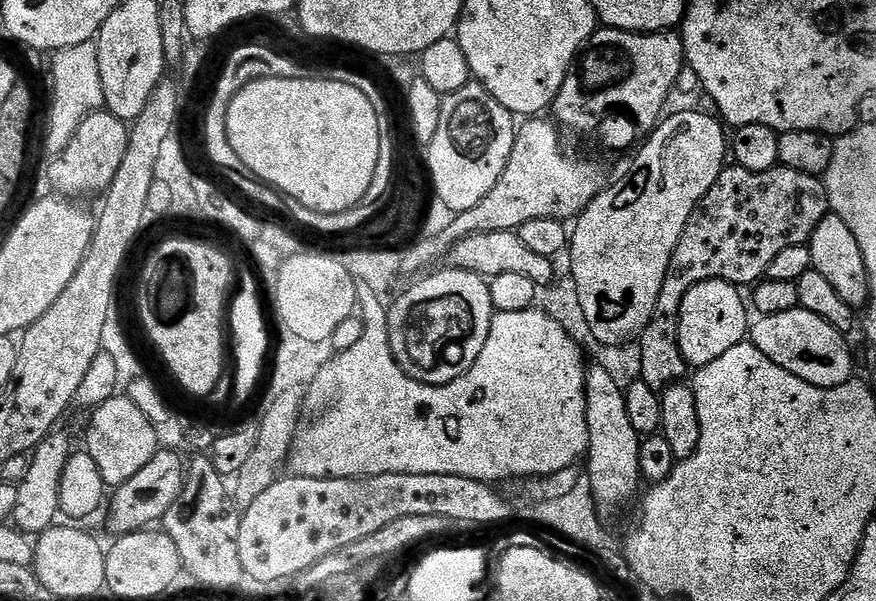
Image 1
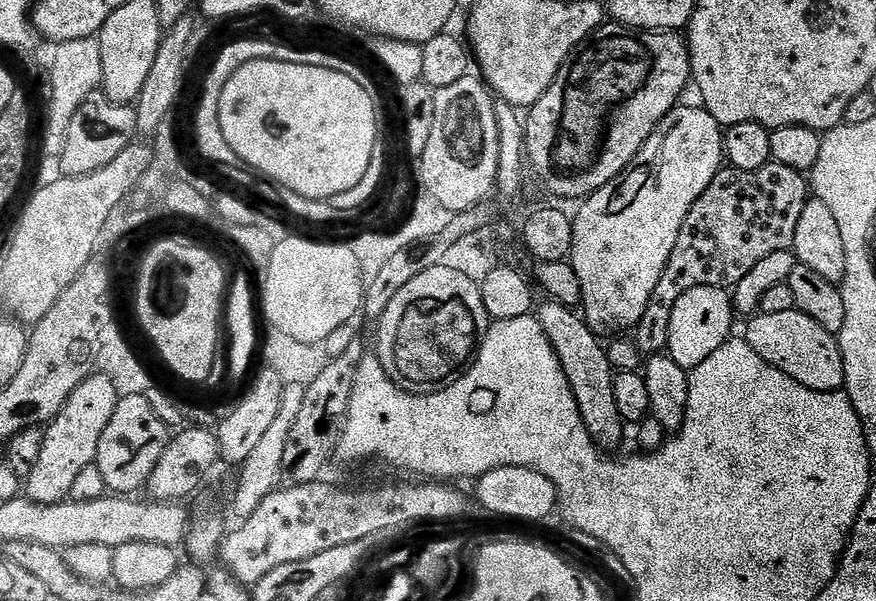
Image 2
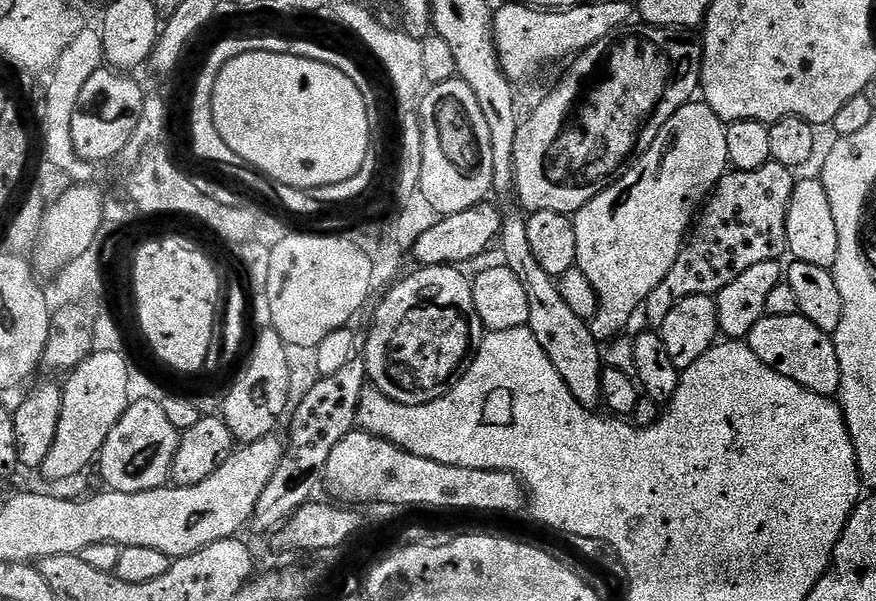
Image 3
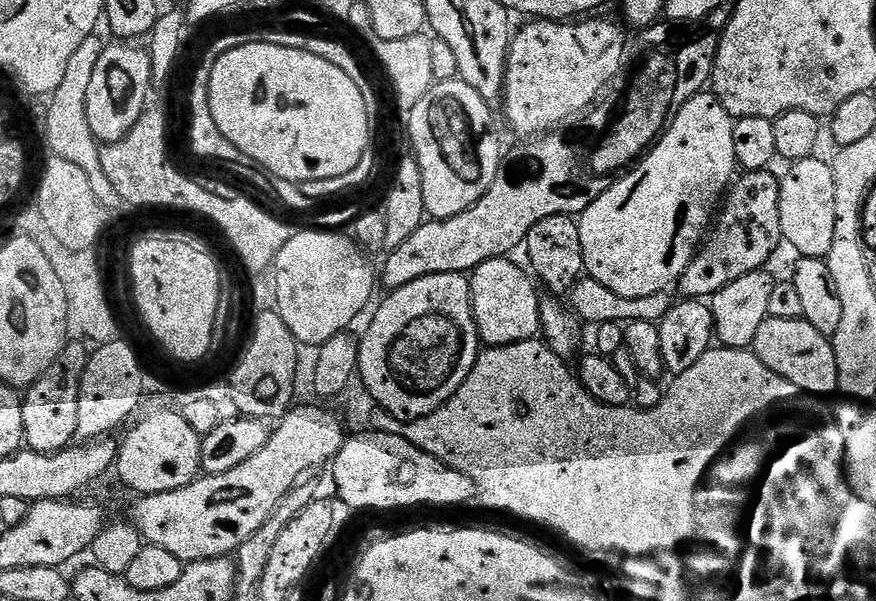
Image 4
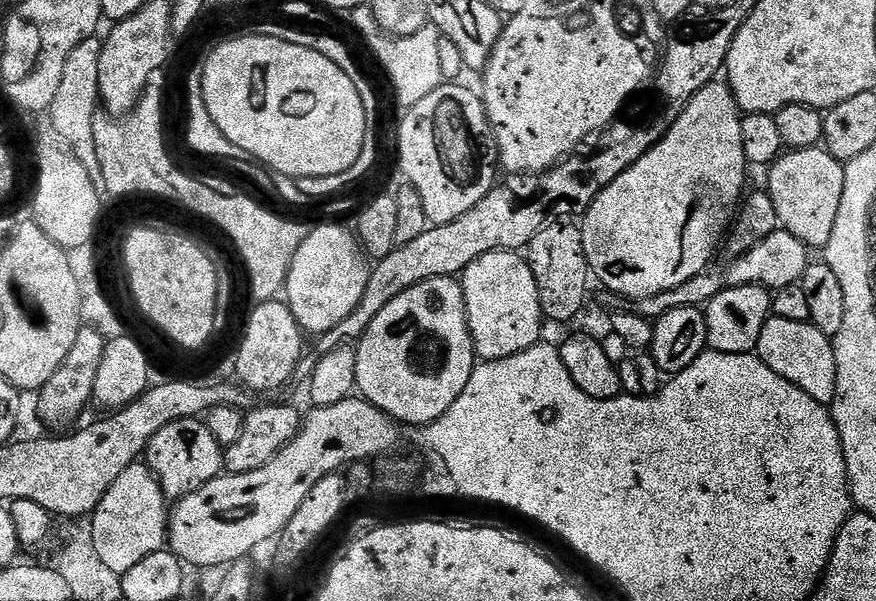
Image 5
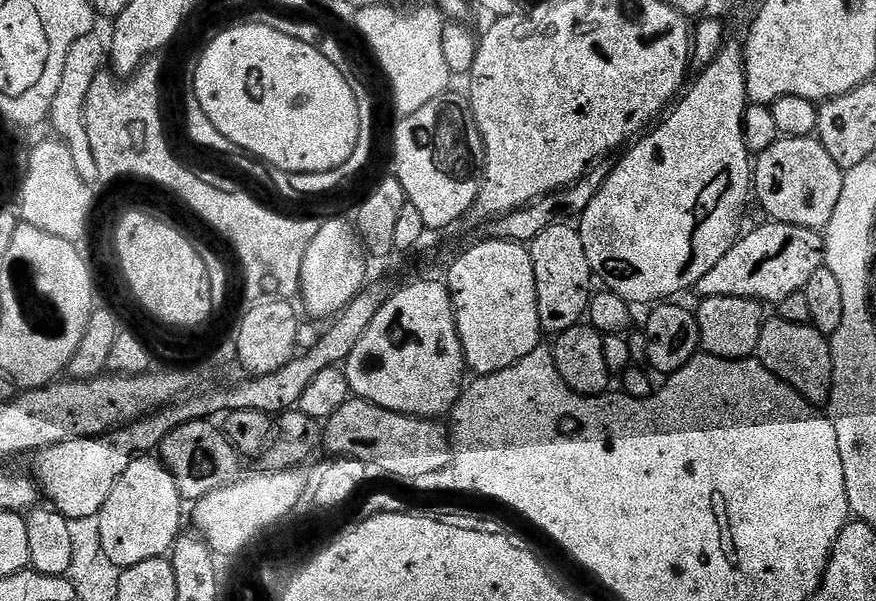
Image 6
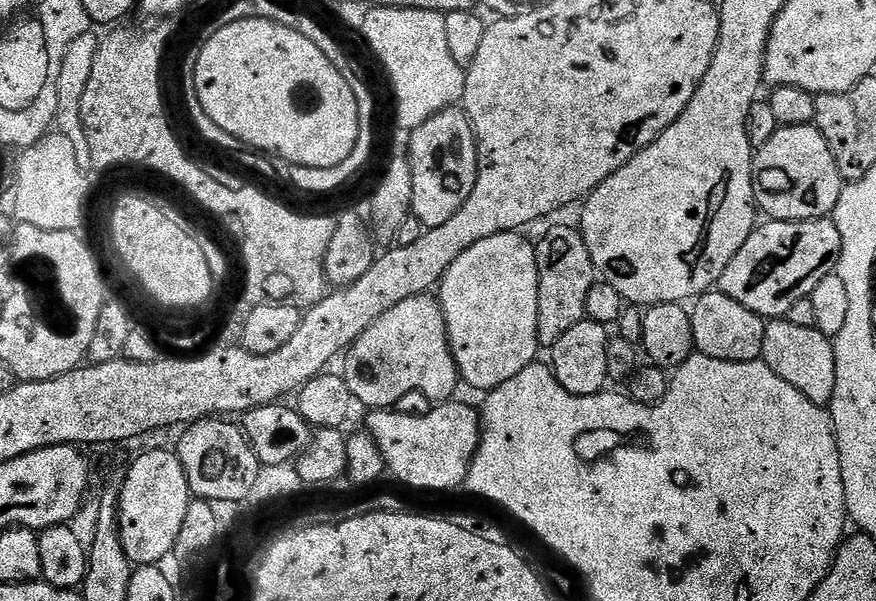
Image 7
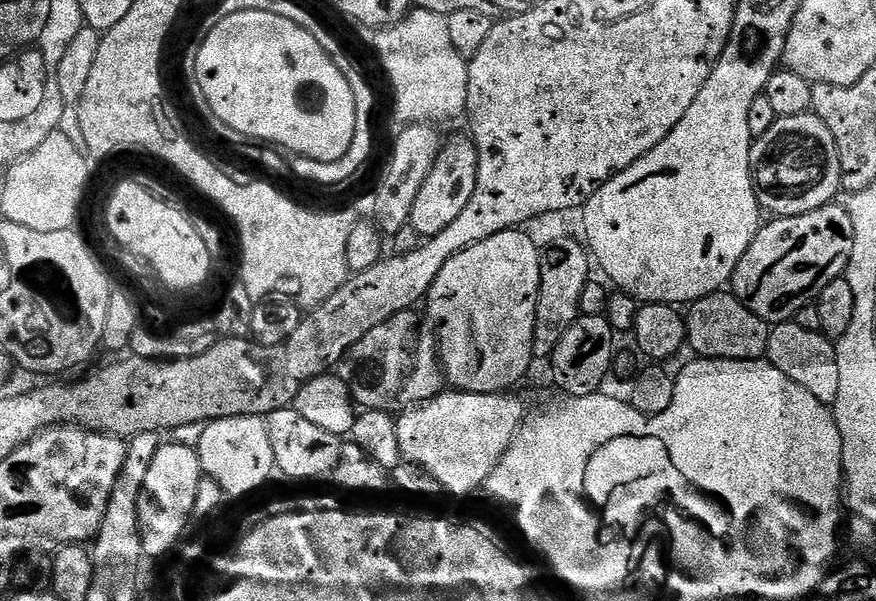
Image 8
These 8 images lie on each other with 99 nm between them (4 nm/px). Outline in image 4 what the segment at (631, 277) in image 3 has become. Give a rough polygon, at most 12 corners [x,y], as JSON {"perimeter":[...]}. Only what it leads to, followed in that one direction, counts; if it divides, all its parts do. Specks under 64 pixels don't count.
{"perimeter":[[699,92],[578,223],[585,273],[669,291],[737,172]]}

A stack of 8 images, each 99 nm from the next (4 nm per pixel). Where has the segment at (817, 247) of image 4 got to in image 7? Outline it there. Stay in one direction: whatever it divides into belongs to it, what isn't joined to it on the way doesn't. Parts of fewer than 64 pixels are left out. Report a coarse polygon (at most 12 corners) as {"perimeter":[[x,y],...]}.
{"perimeter":[[812,124],[777,128],[752,157],[756,207],[822,220],[846,181]]}

